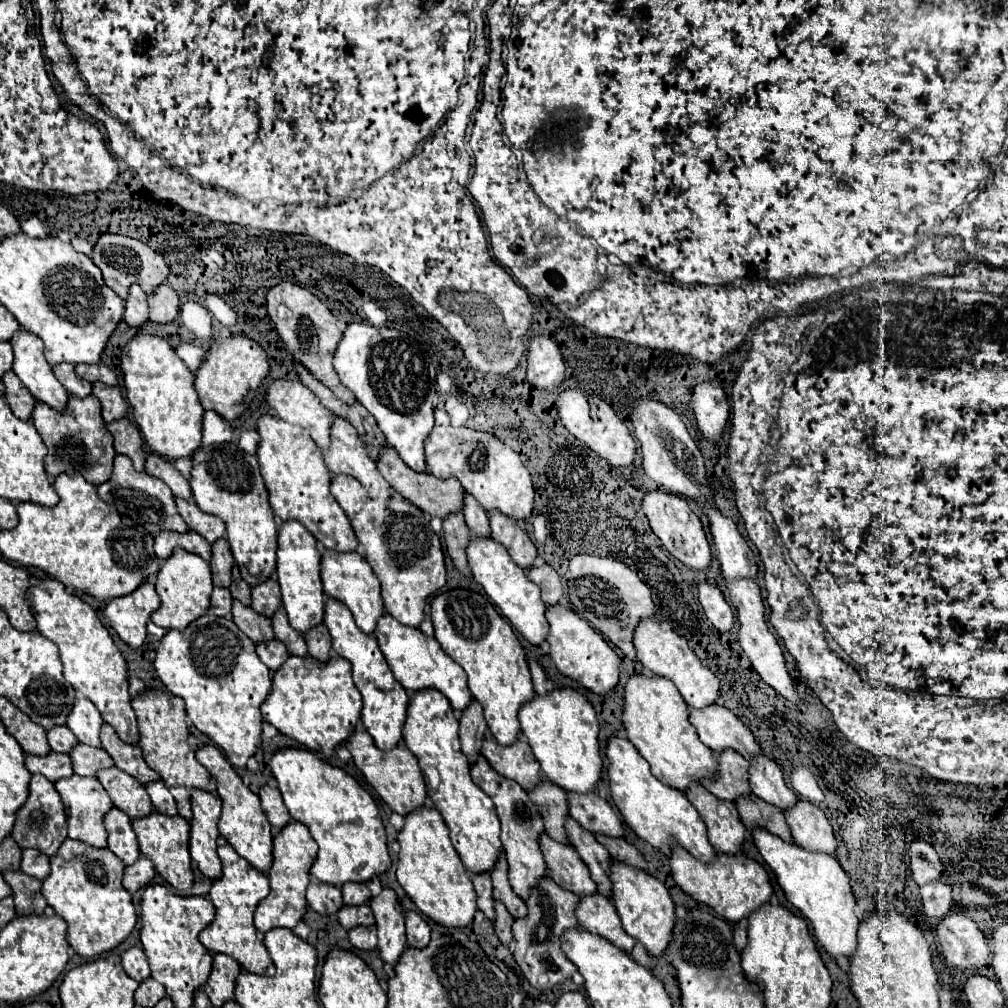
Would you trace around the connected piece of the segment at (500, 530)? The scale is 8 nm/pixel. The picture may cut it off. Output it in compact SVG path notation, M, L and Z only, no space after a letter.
M490 511L490 527L492 527L492 539L504 545L504 549L510 553L516 565L520 565L524 571L528 571L534 565L534 559L538 557L534 543L530 541L528 533L524 533L514 519L508 519L502 513Z

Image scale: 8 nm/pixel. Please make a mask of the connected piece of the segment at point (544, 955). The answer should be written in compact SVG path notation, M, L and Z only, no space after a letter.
M546 877L544 881L538 883L538 887L532 889L530 899L526 901L528 915L524 919L514 921L512 927L514 941L510 945L510 951L528 983L534 985L536 989L550 989L558 983L564 983L576 971L576 965L564 955L560 947L564 931L580 927L580 923L576 921L576 901L580 901L580 897L558 887L552 881L552 877Z

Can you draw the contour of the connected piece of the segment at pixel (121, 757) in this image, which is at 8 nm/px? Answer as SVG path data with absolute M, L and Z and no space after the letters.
M104 723L102 727L102 747L108 751L108 755L114 759L114 765L122 771L126 771L128 775L132 775L134 779L138 779L142 785L152 783L152 781L160 781L160 775L156 775L144 761L142 757L142 749L138 745L128 745L124 743L116 731Z

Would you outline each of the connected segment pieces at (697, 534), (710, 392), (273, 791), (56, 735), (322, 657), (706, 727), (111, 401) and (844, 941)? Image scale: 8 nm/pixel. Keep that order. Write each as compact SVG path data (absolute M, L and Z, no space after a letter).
M652 489L652 491L646 491L646 495L642 499L642 511L644 511L652 531L656 533L656 537L662 541L662 545L678 561L684 561L684 565L688 565L692 569L708 569L710 567L712 551L710 551L710 545L708 545L706 533L702 529L700 519L690 509L690 505L686 503L684 497L668 493L664 489Z
M702 381L702 383L694 385L692 411L696 415L700 431L710 441L718 441L726 427L728 415L730 415L730 405L728 405L722 383L720 381Z
M268 785L262 787L260 789L260 801L262 801L262 809L264 809L264 813L266 813L266 817L274 829L280 831L282 825L288 825L292 821L286 805L282 801L282 795L276 787L268 787Z
M54 727L48 731L48 743L56 753L70 753L72 747L78 745L78 739L68 727Z
M324 623L316 625L316 627L314 627L314 629L310 629L308 633L304 633L304 637L306 637L308 653L310 653L312 657L316 657L318 661L328 663L332 645L330 645L330 633L328 633L326 625L324 625Z
M710 705L702 711L690 709L690 721L696 727L700 741L714 753L734 749L744 759L754 759L762 753L752 731L726 707Z
M94 383L92 395L100 399L100 403L102 403L102 417L104 417L106 423L122 419L126 415L128 403L122 397L122 391L118 387L108 387L104 383Z
M754 829L752 833L756 847L760 849L764 861L774 871L778 885L784 889L786 899L800 911L804 919L810 921L816 939L820 941L822 949L838 961L838 957L850 959L856 951L856 931L858 931L858 917L854 915L854 893L850 887L850 879L840 867L840 863L824 853L810 853L800 845L784 843L780 837L766 833L764 829Z

